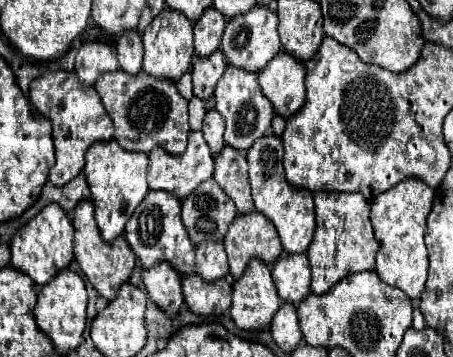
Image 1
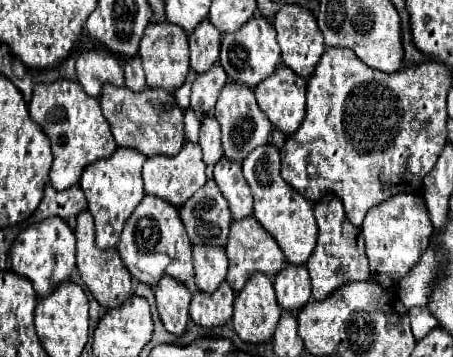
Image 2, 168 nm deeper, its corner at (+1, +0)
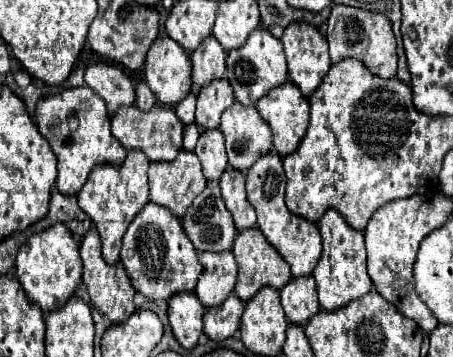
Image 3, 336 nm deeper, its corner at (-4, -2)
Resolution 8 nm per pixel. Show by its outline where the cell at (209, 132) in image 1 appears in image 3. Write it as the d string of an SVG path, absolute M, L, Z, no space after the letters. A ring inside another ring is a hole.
M204 130L194 150L202 162L202 172L208 180L218 180L228 166L226 148L220 130Z

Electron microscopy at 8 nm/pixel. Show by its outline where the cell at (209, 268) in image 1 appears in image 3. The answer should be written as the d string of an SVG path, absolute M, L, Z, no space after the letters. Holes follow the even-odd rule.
M198 252L202 276L196 294L204 306L218 306L234 290L238 266L232 252Z

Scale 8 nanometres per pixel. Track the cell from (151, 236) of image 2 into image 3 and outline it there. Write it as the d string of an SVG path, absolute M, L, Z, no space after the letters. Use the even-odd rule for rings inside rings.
M148 202L128 226L122 240L120 262L124 264L132 286L148 300L168 300L176 292L192 292L202 272L198 254L178 216L154 202Z

